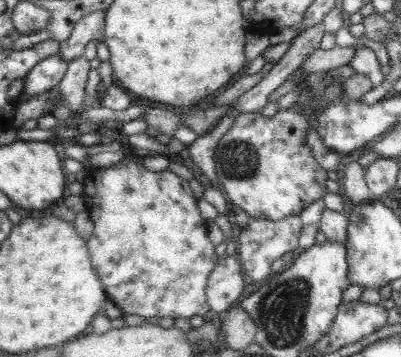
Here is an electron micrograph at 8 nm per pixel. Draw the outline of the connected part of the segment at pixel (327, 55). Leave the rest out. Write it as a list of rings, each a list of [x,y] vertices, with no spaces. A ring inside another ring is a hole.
[[[354,43],[348,46],[335,45],[329,50],[318,49],[312,52],[304,62],[302,62],[302,71],[306,73],[321,73],[344,64],[349,64],[354,58],[354,52],[363,46],[362,44]]]

